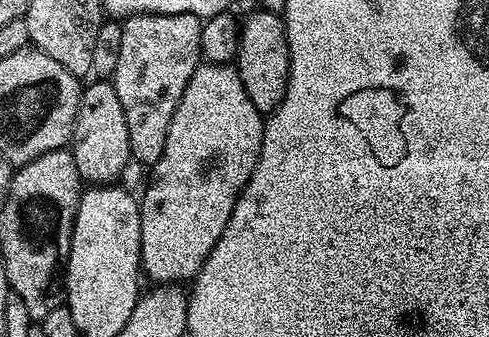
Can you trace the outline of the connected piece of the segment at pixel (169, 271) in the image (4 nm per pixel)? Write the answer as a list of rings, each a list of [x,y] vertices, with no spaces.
[[[201,62],[194,77],[190,77],[186,85],[186,93],[182,93],[182,101],[178,101],[178,109],[174,109],[174,117],[170,117],[170,129],[166,133],[162,157],[151,164],[152,176],[148,179],[148,188],[144,196],[141,194],[138,199],[140,261],[143,274],[147,278],[149,275],[153,284],[180,285],[184,283],[183,279],[195,279],[202,269],[218,237],[222,237],[226,221],[230,221],[236,199],[254,173],[256,162],[260,159],[265,122],[265,116],[254,105],[254,101],[250,101],[235,66]]]

